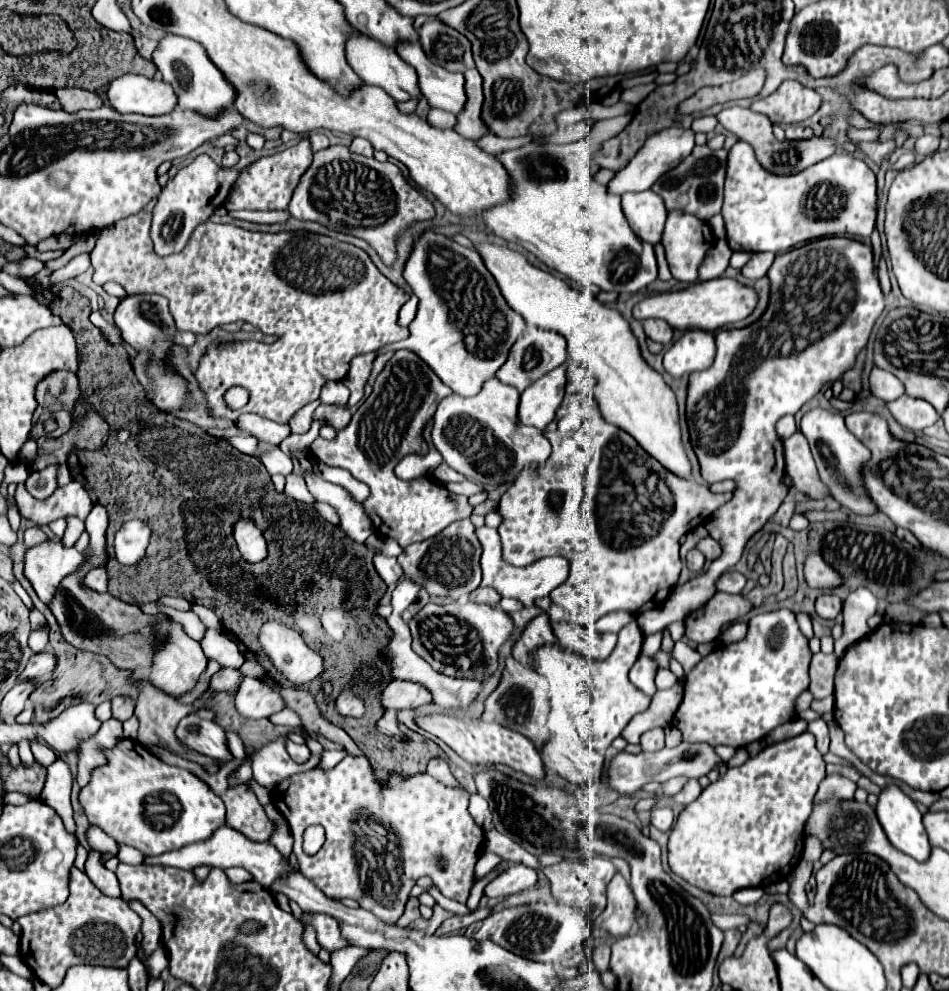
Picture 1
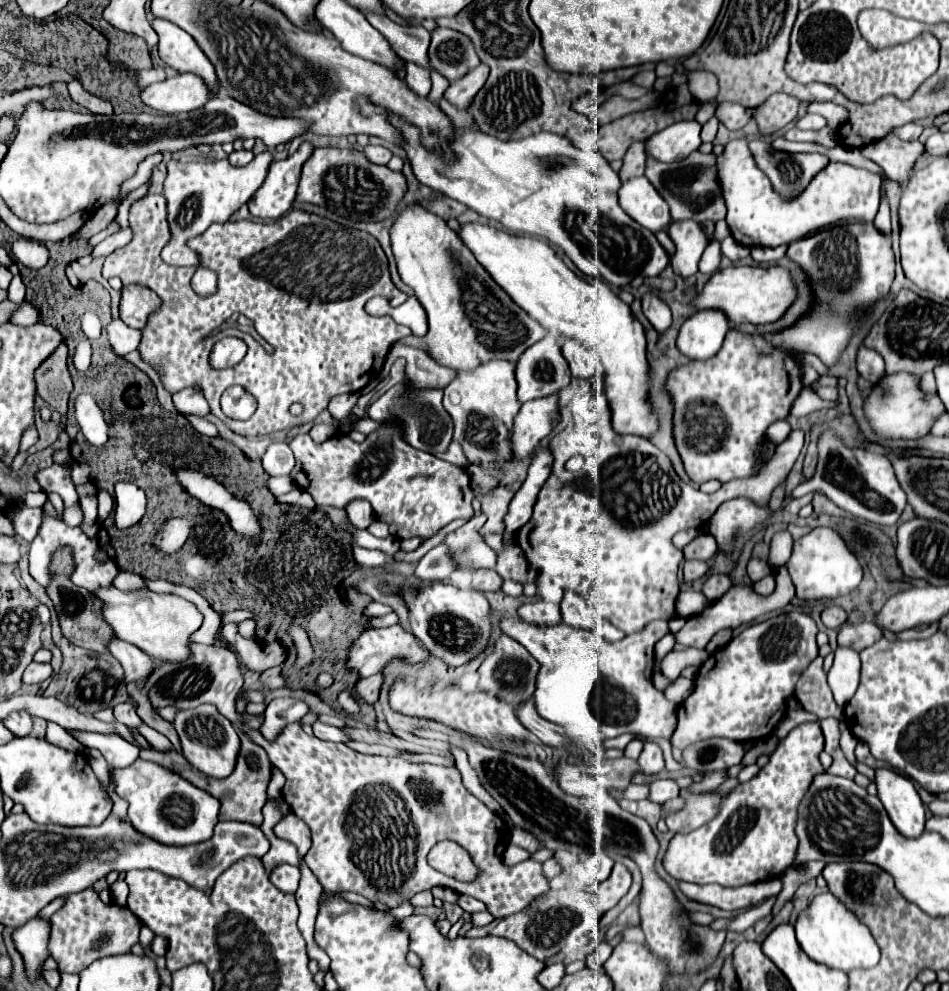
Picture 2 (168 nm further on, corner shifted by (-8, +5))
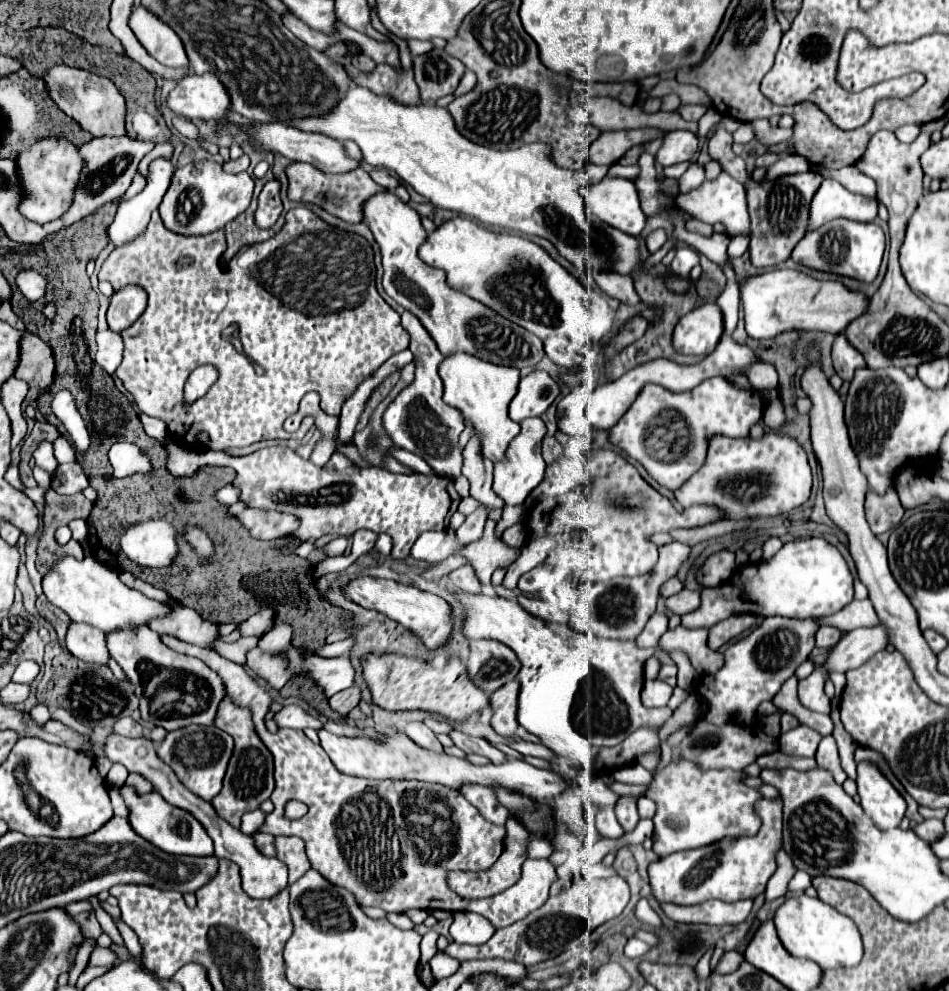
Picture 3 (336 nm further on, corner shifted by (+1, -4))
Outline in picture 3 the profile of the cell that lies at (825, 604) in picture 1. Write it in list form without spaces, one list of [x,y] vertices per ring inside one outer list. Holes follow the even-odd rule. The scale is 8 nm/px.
[[[821,626],[817,630],[817,648],[833,648],[841,640],[843,632],[833,626]]]

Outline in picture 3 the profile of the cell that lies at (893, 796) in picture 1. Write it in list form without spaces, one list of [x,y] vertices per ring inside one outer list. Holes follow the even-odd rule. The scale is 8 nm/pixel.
[[[873,762],[857,764],[857,792],[863,810],[881,830],[897,828],[905,816],[905,800]]]

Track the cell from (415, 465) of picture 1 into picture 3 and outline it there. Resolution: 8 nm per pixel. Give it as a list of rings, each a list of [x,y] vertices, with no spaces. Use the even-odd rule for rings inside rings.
[[[405,310],[401,320],[403,320],[403,326],[407,328],[407,332],[411,334],[409,350],[415,354],[417,370],[415,370],[415,382],[409,388],[405,388],[387,408],[387,412],[383,416],[385,430],[399,448],[421,456],[433,468],[433,472],[437,476],[447,476],[447,478],[455,480],[461,476],[461,466],[463,466],[459,434],[461,434],[461,430],[465,430],[465,422],[463,422],[463,414],[459,414],[459,410],[455,410],[453,406],[447,406],[443,402],[443,382],[437,372],[437,368],[443,360],[443,354],[435,346],[435,340],[429,338],[429,334],[421,326],[419,318],[415,318],[415,314]]]

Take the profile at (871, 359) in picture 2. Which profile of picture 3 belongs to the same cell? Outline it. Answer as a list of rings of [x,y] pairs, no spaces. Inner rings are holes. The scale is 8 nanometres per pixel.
[[[839,334],[833,342],[833,350],[831,350],[831,358],[833,358],[833,368],[835,372],[843,378],[843,380],[851,380],[857,368],[865,366],[863,356],[847,342],[845,334]]]

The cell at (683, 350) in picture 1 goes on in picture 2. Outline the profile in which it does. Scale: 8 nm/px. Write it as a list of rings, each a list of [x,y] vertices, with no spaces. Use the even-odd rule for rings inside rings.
[[[714,309],[698,311],[680,327],[676,347],[682,355],[690,359],[706,361],[720,351],[728,329],[730,323],[724,313]]]

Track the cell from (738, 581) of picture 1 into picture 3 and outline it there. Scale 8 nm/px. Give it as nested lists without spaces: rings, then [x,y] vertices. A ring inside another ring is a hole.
[[[683,588],[679,594],[675,594],[675,596],[671,596],[669,600],[665,600],[667,610],[669,610],[671,614],[679,614],[679,616],[695,610],[699,604],[701,604],[699,592],[691,592],[691,590],[687,590],[687,588]]]

